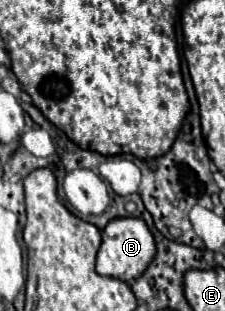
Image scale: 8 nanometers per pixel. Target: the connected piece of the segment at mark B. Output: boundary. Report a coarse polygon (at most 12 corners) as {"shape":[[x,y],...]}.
{"shape":[[115,218],[103,230],[95,270],[129,282],[155,258],[141,218]]}

